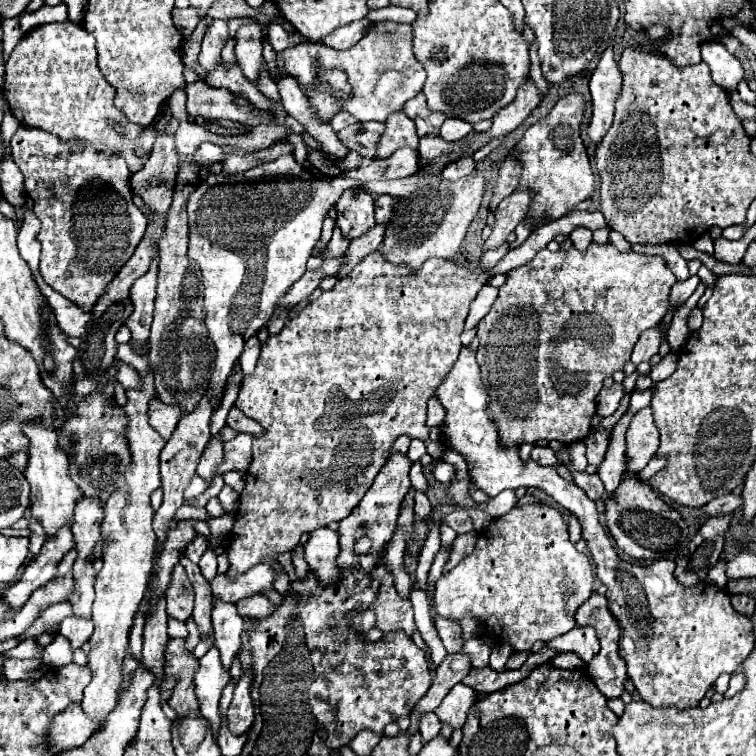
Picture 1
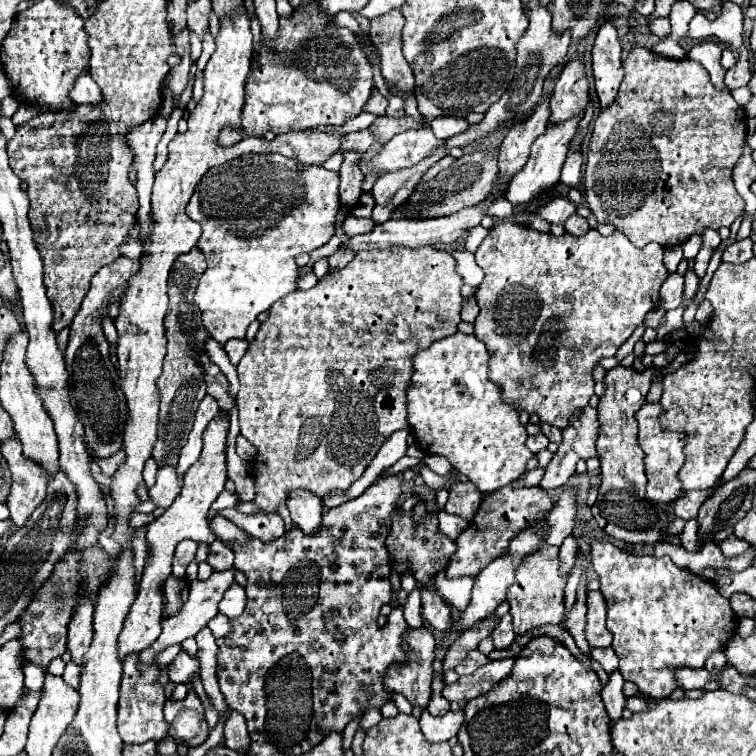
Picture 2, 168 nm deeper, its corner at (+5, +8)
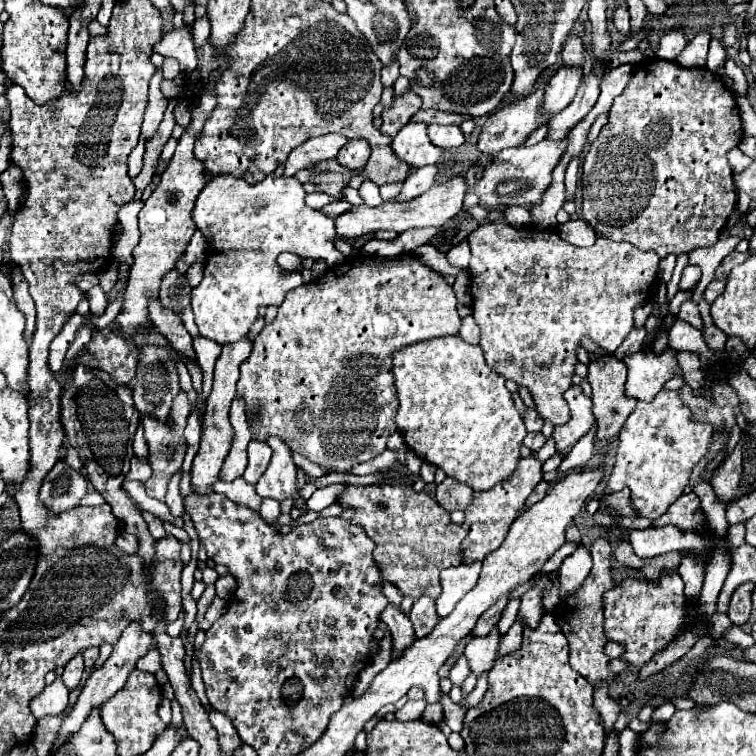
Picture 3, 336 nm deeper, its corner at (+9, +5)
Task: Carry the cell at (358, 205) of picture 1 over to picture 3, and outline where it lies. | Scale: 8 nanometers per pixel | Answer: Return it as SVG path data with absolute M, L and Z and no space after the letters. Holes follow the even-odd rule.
M351 139L347 145L341 147L337 161L341 167L347 167L349 171L363 173L367 159L369 159L369 143L365 139Z

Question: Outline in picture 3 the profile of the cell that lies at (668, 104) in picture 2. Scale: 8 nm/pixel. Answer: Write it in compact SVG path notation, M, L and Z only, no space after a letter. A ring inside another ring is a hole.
M645 59L643 63L635 65L633 77L627 83L625 91L615 97L611 109L607 111L607 123L603 125L599 137L591 143L589 153L583 159L583 219L595 229L595 233L599 237L605 239L613 239L613 241L627 241L631 245L635 245L637 249L643 251L655 251L661 259L669 253L689 253L691 249L697 247L709 247L715 245L719 239L719 233L725 229L729 215L735 209L735 201L737 201L737 189L733 185L733 175L731 175L731 167L727 161L727 153L739 145L743 137L741 131L741 117L739 117L739 109L737 103L731 95L731 91L723 85L721 77L695 67L695 69L685 69L673 61L665 61L665 59Z

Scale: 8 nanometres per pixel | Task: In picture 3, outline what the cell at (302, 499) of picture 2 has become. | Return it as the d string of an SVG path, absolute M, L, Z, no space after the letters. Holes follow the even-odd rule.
M271 437L267 443L273 449L273 457L267 471L259 477L255 485L257 495L277 499L279 503L291 499L295 509L307 513L307 503L299 495L301 489L297 487L297 465L291 459L289 447L277 437Z

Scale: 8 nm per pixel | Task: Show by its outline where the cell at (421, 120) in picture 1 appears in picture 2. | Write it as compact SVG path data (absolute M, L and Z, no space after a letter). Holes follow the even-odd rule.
M391 10L385 16L371 20L369 38L381 54L381 74L387 82L395 82L397 88L411 88L413 92L413 72L401 52L401 28L405 20L401 10Z

